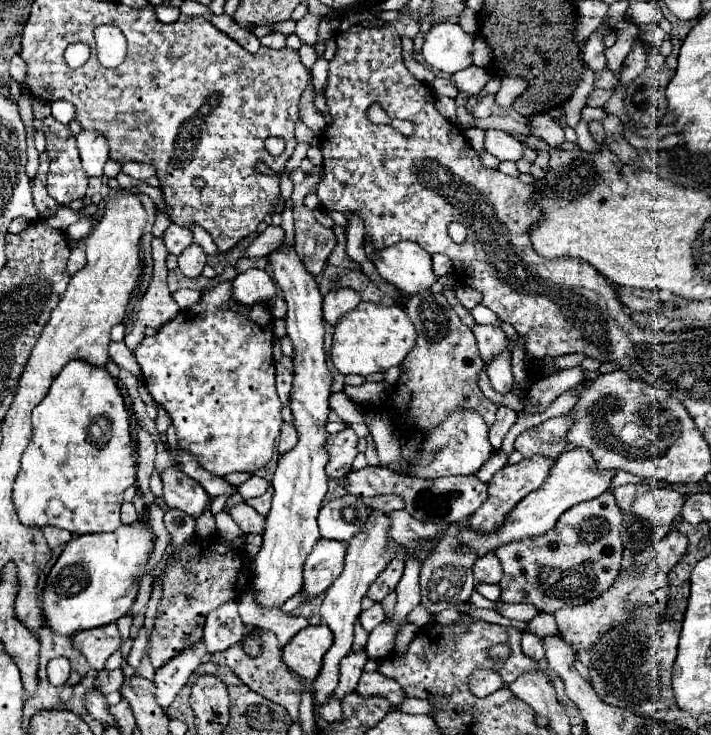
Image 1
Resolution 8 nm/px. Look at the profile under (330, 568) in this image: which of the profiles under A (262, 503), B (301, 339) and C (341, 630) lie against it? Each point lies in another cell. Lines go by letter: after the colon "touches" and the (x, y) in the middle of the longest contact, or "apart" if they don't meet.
A: apart
B: touches (305, 561)
C: touches (341, 570)

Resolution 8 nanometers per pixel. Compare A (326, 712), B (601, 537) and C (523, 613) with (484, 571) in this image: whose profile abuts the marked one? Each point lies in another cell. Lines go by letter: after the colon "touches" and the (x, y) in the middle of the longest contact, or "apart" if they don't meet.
A: apart
B: touches (501, 566)
C: apart

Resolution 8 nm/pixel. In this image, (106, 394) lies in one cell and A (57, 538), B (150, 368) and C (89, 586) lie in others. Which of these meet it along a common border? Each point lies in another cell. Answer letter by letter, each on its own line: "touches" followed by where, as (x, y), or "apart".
A: touches (61, 527)
B: apart
C: touches (99, 532)

